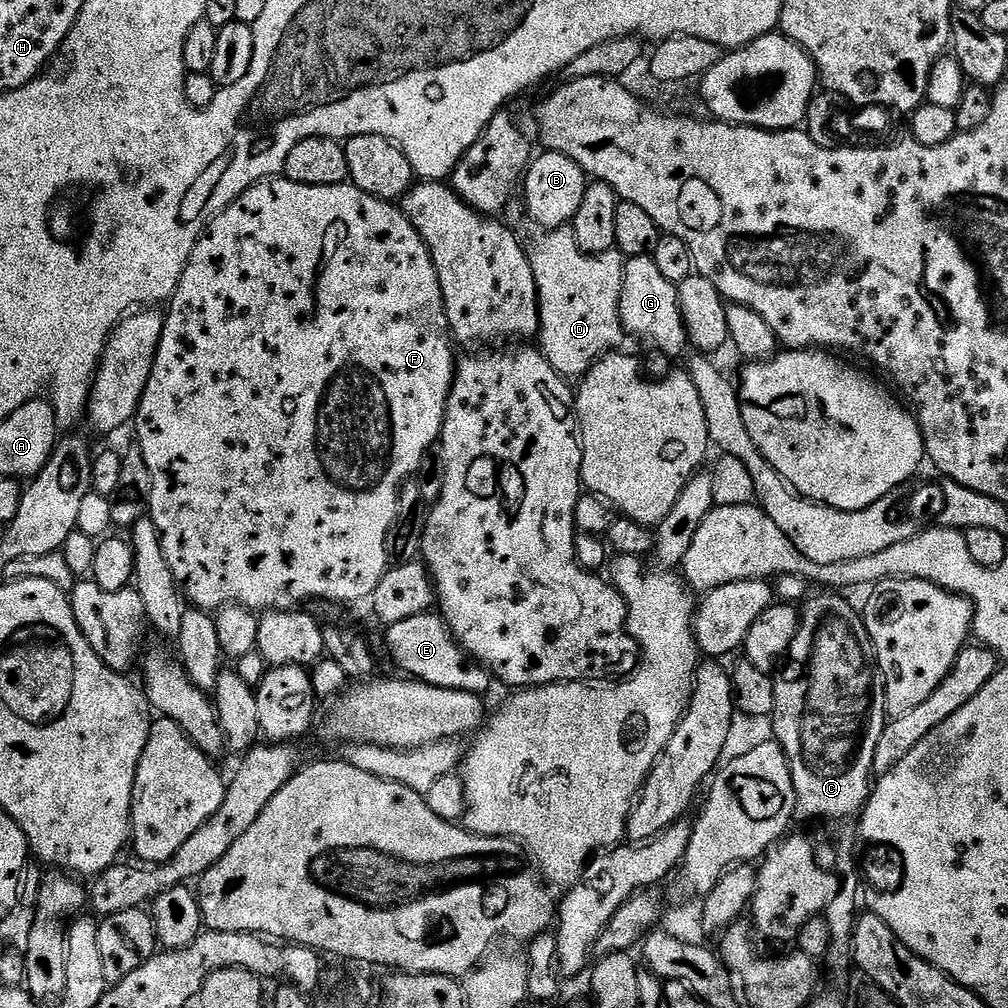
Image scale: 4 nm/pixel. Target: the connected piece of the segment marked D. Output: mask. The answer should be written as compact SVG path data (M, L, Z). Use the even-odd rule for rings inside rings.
M565 226L544 234L537 242L536 249L531 249L530 259L534 270L536 295L540 302L539 347L559 376L569 382L579 381L601 356L611 353L619 345L616 343L622 337L620 299L626 257L619 250L589 256L578 246L571 227Z

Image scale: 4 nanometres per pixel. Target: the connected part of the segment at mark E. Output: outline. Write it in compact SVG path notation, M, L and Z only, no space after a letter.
M425 614L406 618L402 622L387 625L388 652L396 659L401 673L429 684L452 691L468 691L479 694L486 693L488 687L494 684L494 677L479 660L468 655L464 647L458 643L444 617L439 614Z

